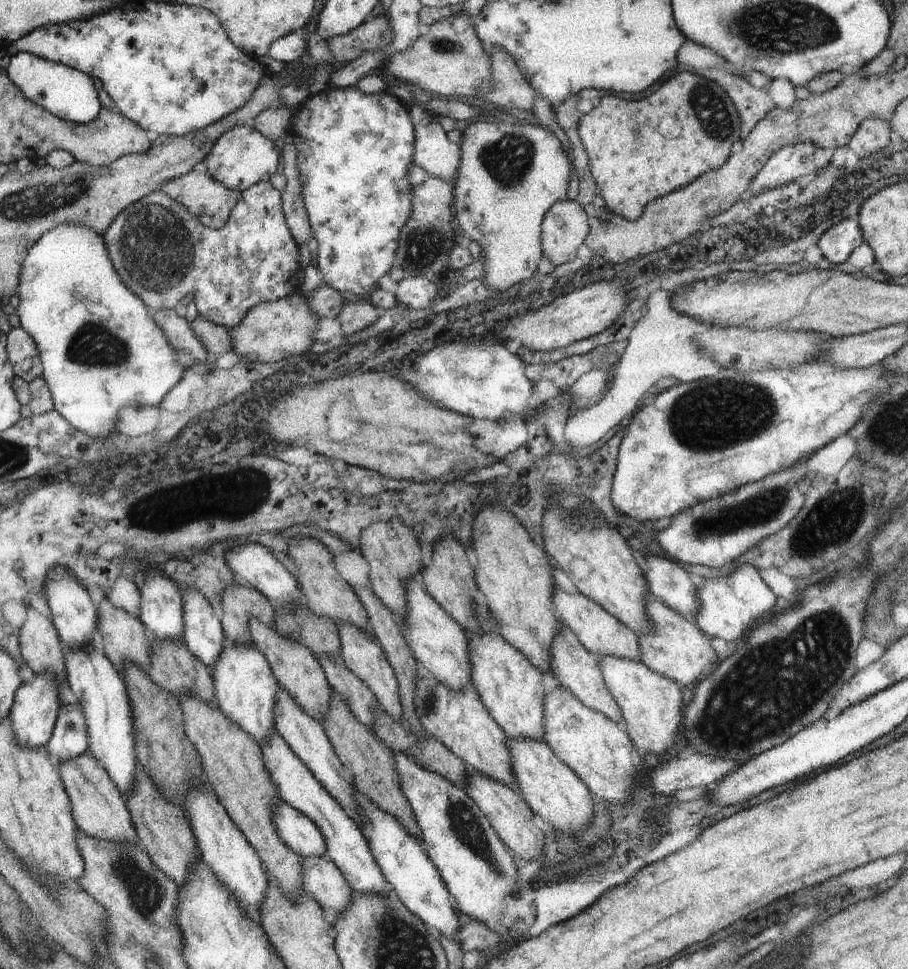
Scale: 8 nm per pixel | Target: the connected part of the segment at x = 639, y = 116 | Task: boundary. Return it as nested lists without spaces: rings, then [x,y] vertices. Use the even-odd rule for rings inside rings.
[[[690,72],[676,74],[674,78],[664,82],[660,90],[656,90],[656,94],[644,100],[626,102],[612,94],[600,98],[592,112],[581,116],[579,135],[590,158],[591,176],[597,191],[607,203],[606,207],[626,220],[636,220],[649,202],[690,184],[708,171],[720,168],[732,154],[730,148],[734,141],[742,140],[741,122],[738,122],[734,106],[728,94],[718,84]],[[656,116],[678,116],[678,124],[682,126],[680,136],[668,138],[660,134],[660,124]]]

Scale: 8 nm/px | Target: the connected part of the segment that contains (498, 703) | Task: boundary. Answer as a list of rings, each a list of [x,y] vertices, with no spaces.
[[[474,606],[478,620],[487,625],[484,634],[469,634],[470,664],[472,664],[471,684],[480,695],[487,711],[508,737],[546,742],[546,722],[544,722],[544,688],[542,673],[531,665],[530,659],[516,652],[498,634],[498,626],[486,606]]]

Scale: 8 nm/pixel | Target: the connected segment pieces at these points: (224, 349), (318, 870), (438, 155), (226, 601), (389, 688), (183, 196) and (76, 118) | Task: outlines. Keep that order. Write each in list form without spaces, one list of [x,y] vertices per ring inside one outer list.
[[[200,316],[194,318],[189,324],[192,326],[194,334],[204,342],[204,346],[212,357],[222,356],[234,350],[234,340],[230,338],[226,329],[216,326],[216,324],[210,324]]]
[[[328,856],[301,860],[303,890],[322,908],[332,908],[341,915],[351,903],[353,888]]]
[[[417,104],[407,107],[414,132],[413,164],[420,166],[432,177],[452,183],[459,173],[461,148],[452,143],[442,129],[439,116]]]
[[[234,584],[222,592],[221,601],[224,609],[224,618],[220,621],[222,630],[232,644],[244,644],[246,648],[254,645],[248,627],[250,618],[275,628],[276,606],[258,590]]]
[[[337,624],[340,632],[340,651],[345,667],[355,674],[368,688],[372,694],[378,699],[380,707],[387,712],[393,719],[402,721],[405,727],[409,726],[409,722],[403,718],[402,705],[399,699],[399,688],[397,680],[393,674],[390,664],[387,662],[387,656],[384,655],[381,646],[377,640],[372,640],[368,634],[364,634],[362,630],[354,628],[354,624]]]
[[[193,170],[181,177],[172,179],[171,182],[167,181],[161,189],[166,196],[170,196],[172,200],[184,206],[203,226],[212,229],[220,229],[226,225],[230,212],[234,210],[234,206],[241,198],[240,191],[223,187],[218,181],[212,179],[208,172],[197,174]]]
[[[22,51],[11,55],[5,71],[27,99],[68,123],[91,123],[102,108],[98,101],[97,82],[78,69]]]

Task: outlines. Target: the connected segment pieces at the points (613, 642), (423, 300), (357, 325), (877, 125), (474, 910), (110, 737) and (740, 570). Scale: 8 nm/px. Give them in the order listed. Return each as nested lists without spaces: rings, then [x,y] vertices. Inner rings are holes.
[[[554,583],[551,602],[556,615],[560,616],[561,620],[567,624],[567,627],[570,627],[570,630],[574,632],[587,651],[598,656],[598,658],[600,655],[616,655],[640,661],[639,636],[591,598],[584,596],[580,592],[571,594],[562,591]]]
[[[407,276],[402,279],[398,282],[395,296],[398,298],[398,303],[416,311],[430,308],[432,302],[436,302],[439,297],[436,284],[431,281],[431,278],[424,276]]]
[[[362,299],[358,302],[345,301],[335,322],[339,322],[343,335],[348,337],[376,324],[378,318],[375,307],[367,299]]]
[[[867,118],[860,123],[852,135],[848,144],[849,148],[855,152],[858,158],[864,158],[864,156],[890,146],[891,131],[888,121]]]
[[[392,752],[402,792],[408,799],[421,832],[425,853],[455,898],[456,910],[498,932],[504,900],[517,890],[517,866],[487,816],[462,788],[441,774],[423,767],[403,752]],[[490,904],[496,910],[490,910]]]
[[[96,647],[70,650],[66,652],[66,680],[72,688],[81,706],[87,726],[89,750],[96,757],[102,768],[110,775],[115,787],[121,792],[129,793],[133,787],[138,764],[135,749],[133,716],[129,707],[123,678],[114,670],[110,660]]]
[[[734,562],[735,569],[726,576],[701,579],[698,582],[697,601],[699,609],[689,620],[704,635],[722,638],[733,645],[756,623],[772,616],[777,596],[764,582],[757,568],[750,563]]]

